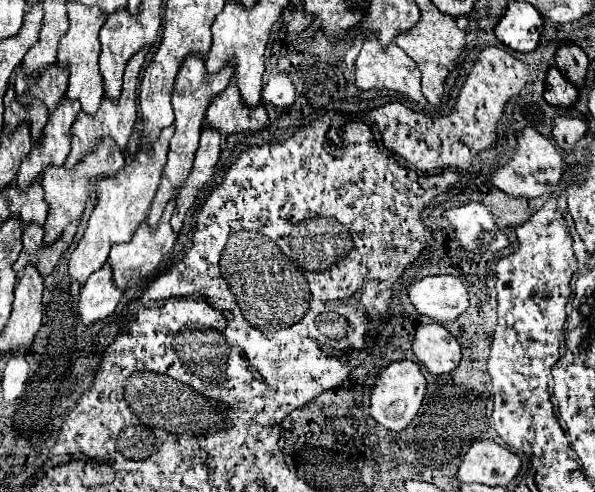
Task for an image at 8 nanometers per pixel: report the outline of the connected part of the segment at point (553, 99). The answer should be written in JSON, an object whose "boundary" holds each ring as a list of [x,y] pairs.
{"boundary":[[[551,67],[545,79],[545,101],[549,105],[557,105],[557,107],[571,107],[575,101],[579,99],[579,91],[567,83],[567,79],[563,79],[563,75],[559,73],[557,67]]]}

